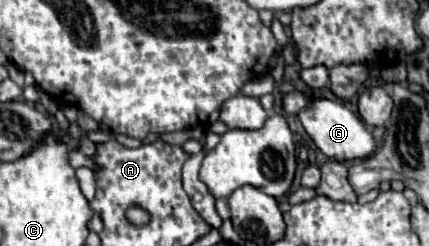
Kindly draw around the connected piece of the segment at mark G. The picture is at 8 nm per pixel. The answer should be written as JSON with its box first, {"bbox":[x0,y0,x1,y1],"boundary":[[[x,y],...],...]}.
{"bbox":[298,97,376,161],"boundary":[[[310,97],[308,105],[298,113],[298,119],[302,121],[302,127],[312,137],[316,147],[332,159],[344,161],[344,159],[356,159],[356,157],[370,157],[376,151],[376,141],[370,129],[338,101],[330,101],[324,97]]]}

